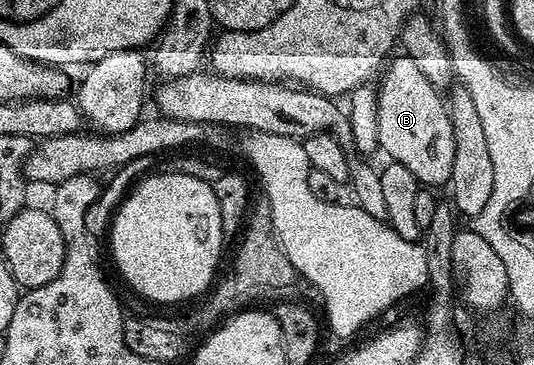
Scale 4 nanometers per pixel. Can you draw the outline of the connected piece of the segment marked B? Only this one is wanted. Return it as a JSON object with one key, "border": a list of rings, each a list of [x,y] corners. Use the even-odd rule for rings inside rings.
{"border":[[[407,56],[394,58],[383,67],[384,79],[378,82],[376,92],[380,150],[388,153],[391,161],[406,164],[406,168],[414,172],[417,182],[425,187],[444,186],[451,180],[454,165],[454,128],[445,95],[426,78],[414,59]]]}

